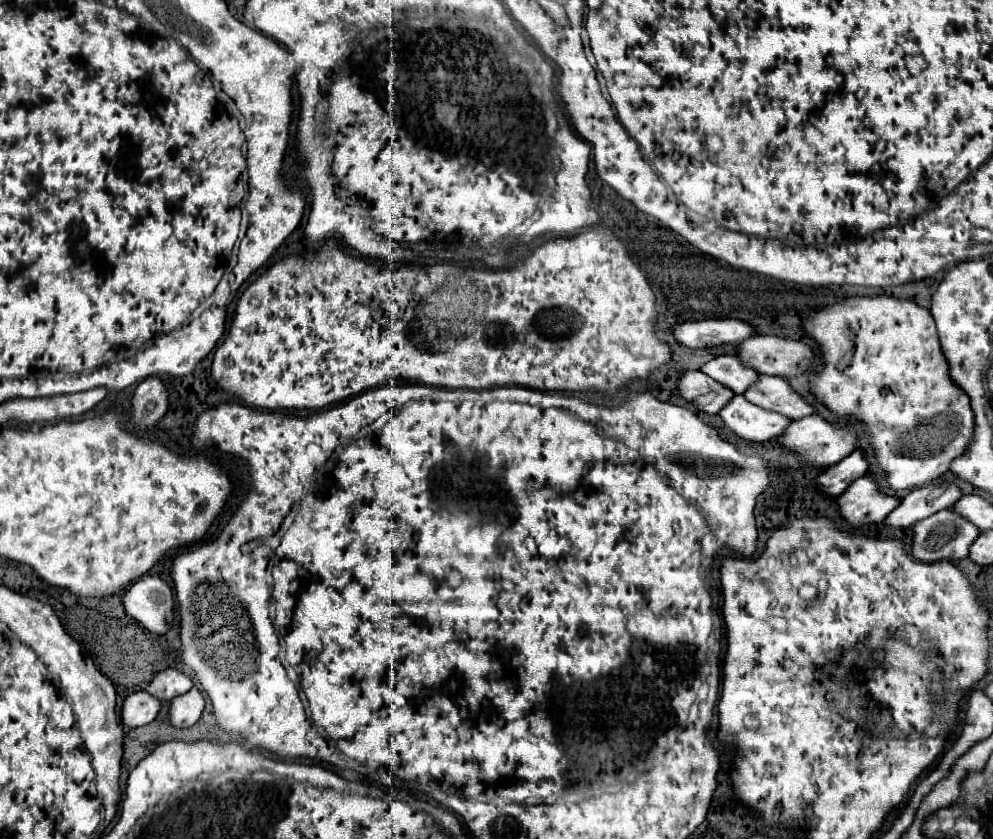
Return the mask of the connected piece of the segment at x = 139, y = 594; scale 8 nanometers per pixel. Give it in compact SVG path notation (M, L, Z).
M142 576L132 582L122 594L122 604L126 614L150 632L164 634L170 628L174 598L170 586L158 576Z

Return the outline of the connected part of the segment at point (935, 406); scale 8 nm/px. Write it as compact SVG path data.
M850 296L844 302L814 310L802 322L802 330L816 340L822 352L822 366L810 378L810 394L836 418L852 418L868 428L874 458L886 472L894 492L922 486L942 476L950 462L966 450L974 434L974 414L968 396L948 376L948 362L942 356L928 308L894 296Z

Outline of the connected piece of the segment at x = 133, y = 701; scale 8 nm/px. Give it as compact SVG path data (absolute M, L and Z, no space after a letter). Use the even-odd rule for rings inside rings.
M134 692L124 700L122 724L128 728L138 728L150 724L160 712L160 700L148 692Z

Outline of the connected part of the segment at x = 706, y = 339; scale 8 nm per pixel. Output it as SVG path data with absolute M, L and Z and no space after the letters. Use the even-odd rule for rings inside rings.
M698 320L674 324L670 328L674 340L686 348L710 348L718 344L736 344L754 334L754 328L742 320Z

